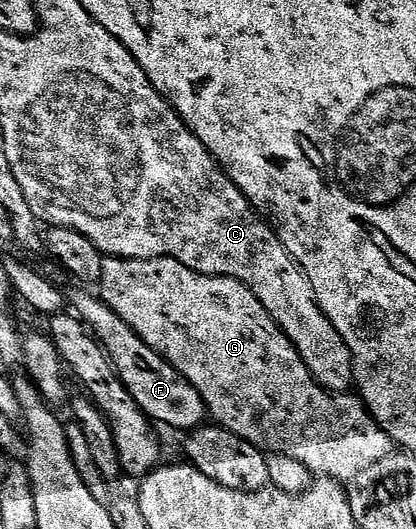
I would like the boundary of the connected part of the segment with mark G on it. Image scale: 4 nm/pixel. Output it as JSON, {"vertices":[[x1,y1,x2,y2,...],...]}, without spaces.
{"vertices":[[110,256,102,264,101,286,100,297,102,301,112,307,156,353,169,360,198,389,206,404,209,417,236,436,248,440,259,450,272,454,283,454,292,460,300,460,300,464,304,464,310,469,311,475,325,476,335,480,347,480,346,478,354,478,357,474,358,477,365,475,367,470,371,470,373,466,376,466,380,460,387,458,395,449,394,439,390,437,387,431,382,429,374,415,367,410,366,403,362,401,361,397,354,395,353,398,353,393,350,392,333,394,314,381,314,375,311,374,304,359,299,356,298,349,291,344,290,339,286,337,286,333,276,325,274,317,267,312,262,301,250,291,249,286,244,285,240,280,213,278,211,274,198,274,189,266,177,262,174,258,115,258]]}

